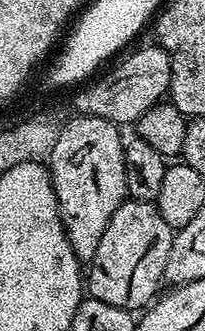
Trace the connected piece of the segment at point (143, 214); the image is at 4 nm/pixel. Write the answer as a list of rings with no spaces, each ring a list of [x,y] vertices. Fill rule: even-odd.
[[[130,197],[124,199],[117,213],[109,217],[109,225],[105,225],[105,233],[101,233],[97,253],[89,260],[85,287],[90,298],[132,313],[146,308],[160,294],[159,286],[164,286],[174,236],[175,231],[165,225],[165,217],[159,215],[154,203],[142,203]]]

